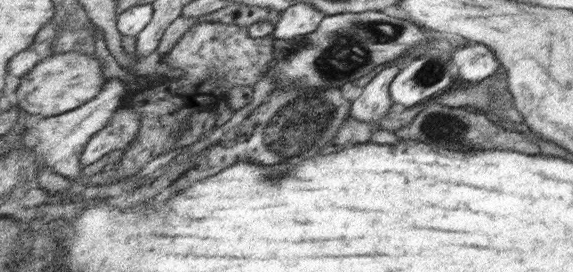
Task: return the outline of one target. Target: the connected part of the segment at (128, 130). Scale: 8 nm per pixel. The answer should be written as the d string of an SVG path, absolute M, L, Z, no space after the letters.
M119 107L108 127L98 132L86 145L82 153L82 167L98 162L114 150L120 151L136 139L140 131L140 116L130 108Z

